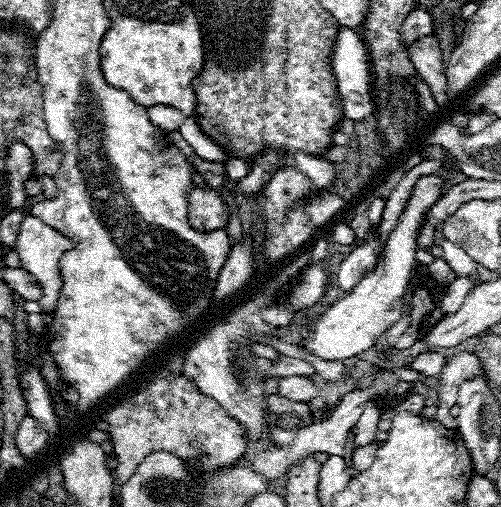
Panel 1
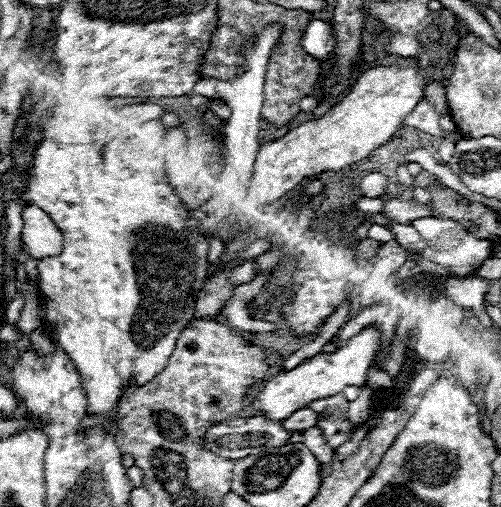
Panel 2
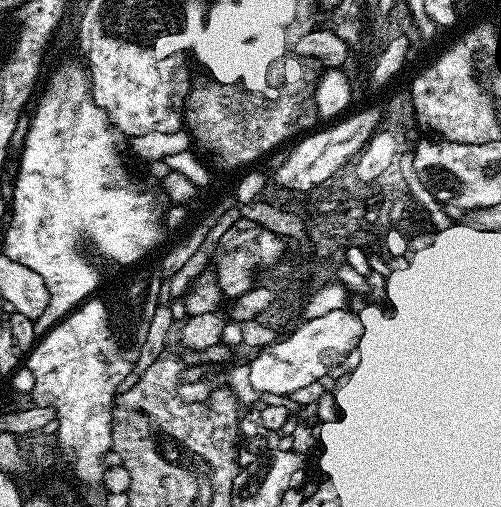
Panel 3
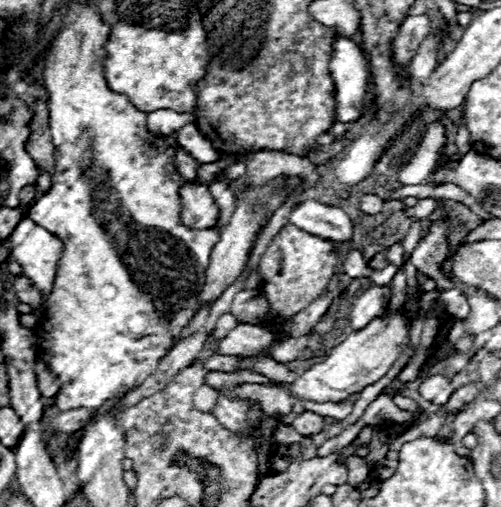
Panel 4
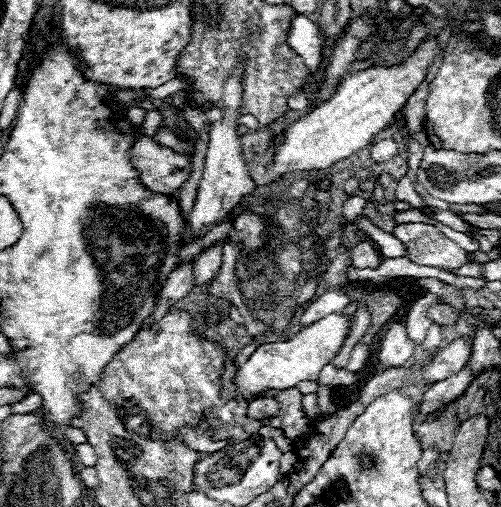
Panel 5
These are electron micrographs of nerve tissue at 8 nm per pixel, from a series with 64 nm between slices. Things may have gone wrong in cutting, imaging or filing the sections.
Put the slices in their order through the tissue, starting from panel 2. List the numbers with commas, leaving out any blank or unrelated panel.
2, 5, 3, 4, 1

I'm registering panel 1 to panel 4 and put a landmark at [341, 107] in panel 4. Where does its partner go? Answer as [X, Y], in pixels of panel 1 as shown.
[343, 99]

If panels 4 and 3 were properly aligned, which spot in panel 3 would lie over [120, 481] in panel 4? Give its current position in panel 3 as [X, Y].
[108, 473]

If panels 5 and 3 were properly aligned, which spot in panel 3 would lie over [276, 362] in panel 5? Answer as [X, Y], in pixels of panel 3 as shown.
[278, 367]

